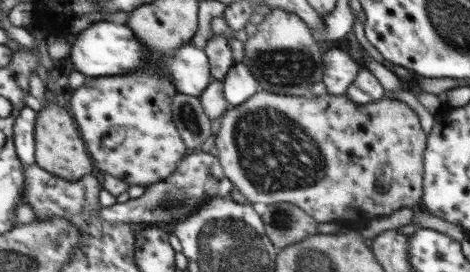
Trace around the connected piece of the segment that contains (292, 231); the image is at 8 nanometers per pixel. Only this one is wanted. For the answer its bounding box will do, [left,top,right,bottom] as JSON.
[261,203,320,249]

